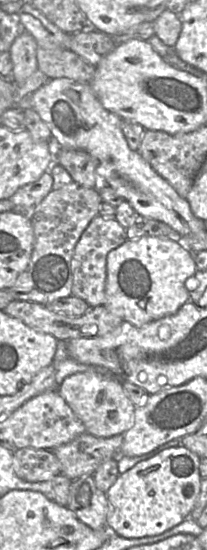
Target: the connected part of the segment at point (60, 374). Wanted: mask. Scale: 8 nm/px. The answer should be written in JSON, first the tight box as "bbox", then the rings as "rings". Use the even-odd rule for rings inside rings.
{"bbox":[53,341,126,387],"rings":[[[67,341],[57,342],[53,365],[56,372],[55,377],[57,387],[61,385],[66,377],[79,372],[97,373],[105,378],[115,379],[121,384],[126,382],[126,380],[124,380],[122,377],[114,374],[112,371],[105,367],[82,364],[71,358],[67,350]]]}

